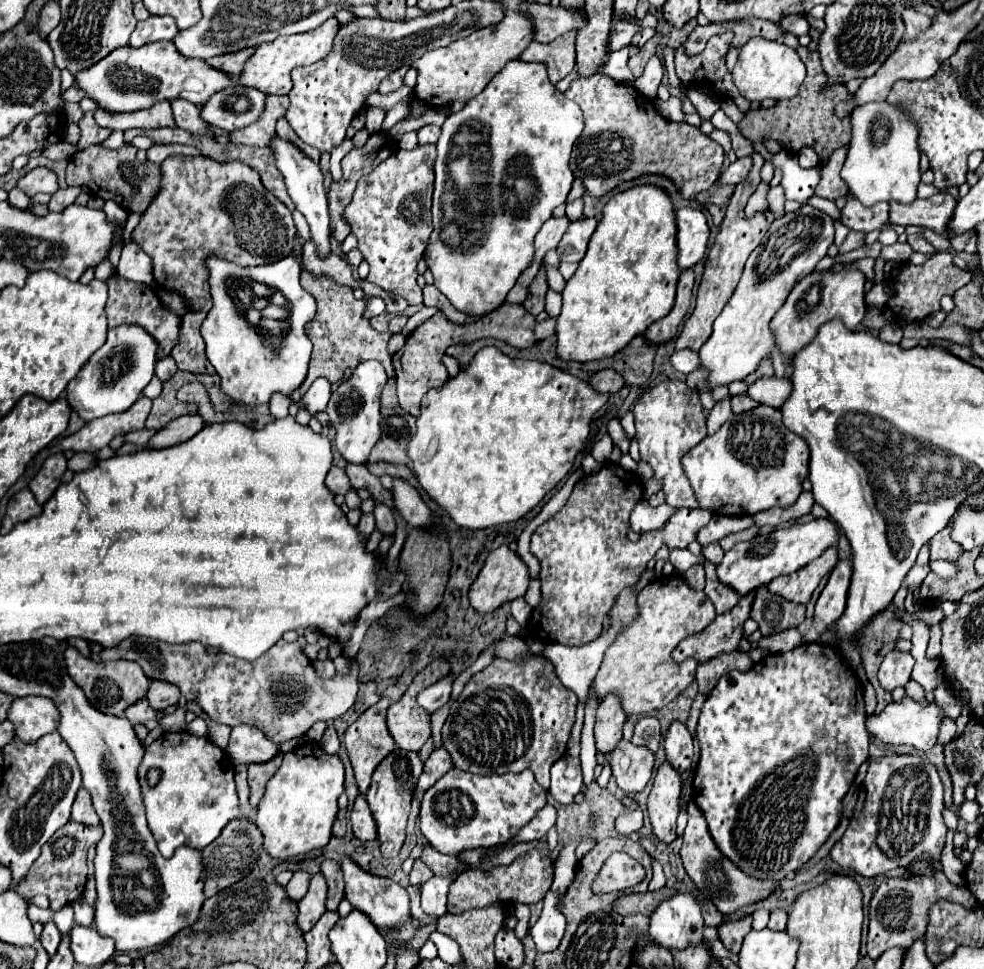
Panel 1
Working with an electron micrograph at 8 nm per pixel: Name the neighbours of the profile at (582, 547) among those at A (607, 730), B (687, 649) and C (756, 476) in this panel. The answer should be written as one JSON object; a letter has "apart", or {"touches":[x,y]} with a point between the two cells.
{"A":"apart","B":"apart","C":{"touches":[706,509]}}

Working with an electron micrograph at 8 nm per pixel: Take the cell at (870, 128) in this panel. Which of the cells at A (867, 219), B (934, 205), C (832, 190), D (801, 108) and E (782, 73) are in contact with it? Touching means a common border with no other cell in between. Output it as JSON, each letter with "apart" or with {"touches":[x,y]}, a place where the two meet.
{"A":{"touches":[868,205]},"B":{"touches":[903,203]},"C":{"touches":[841,170]},"D":{"touches":[851,128]},"E":"apart"}

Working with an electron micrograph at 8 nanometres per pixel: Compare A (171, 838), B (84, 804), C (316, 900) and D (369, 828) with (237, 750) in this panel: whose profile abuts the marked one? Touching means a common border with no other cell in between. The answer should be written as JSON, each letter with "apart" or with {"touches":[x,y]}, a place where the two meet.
{"A":{"touches":[230,759]},"B":"apart","C":"apart","D":"apart"}

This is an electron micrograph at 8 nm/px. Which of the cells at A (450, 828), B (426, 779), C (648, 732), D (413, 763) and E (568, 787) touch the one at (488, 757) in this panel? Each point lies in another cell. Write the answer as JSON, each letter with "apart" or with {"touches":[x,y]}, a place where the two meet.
{"A":{"touches":[503,773]},"B":{"touches":[449,755]},"C":"apart","D":"apart","E":{"touches":[551,768]}}

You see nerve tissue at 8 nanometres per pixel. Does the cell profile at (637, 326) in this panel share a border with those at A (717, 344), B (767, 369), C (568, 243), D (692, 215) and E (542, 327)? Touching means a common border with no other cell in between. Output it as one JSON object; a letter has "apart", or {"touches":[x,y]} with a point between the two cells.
{"A":"apart","B":"apart","C":{"touches":[588,242]},"D":{"touches":[676,241]},"E":{"touches":[555,325]}}

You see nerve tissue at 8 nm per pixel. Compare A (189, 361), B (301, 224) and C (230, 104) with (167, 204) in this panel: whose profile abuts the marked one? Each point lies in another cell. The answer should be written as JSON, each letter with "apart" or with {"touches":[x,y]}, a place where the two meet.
{"A":{"touches":[198,310]},"B":{"touches":[292,217]},"C":"apart"}

